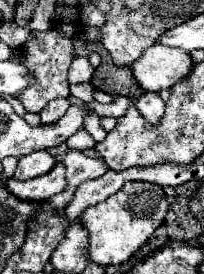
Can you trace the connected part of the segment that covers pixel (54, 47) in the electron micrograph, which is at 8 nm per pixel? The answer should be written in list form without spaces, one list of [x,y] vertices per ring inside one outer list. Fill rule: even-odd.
[[[54,24],[50,30],[46,32],[38,32],[38,30],[32,30],[28,34],[28,40],[20,46],[18,54],[24,58],[24,66],[28,68],[28,72],[32,72],[34,76],[34,84],[26,88],[26,92],[20,92],[20,96],[16,96],[24,108],[28,112],[40,112],[50,100],[54,98],[62,98],[62,96],[68,96],[68,68],[70,68],[70,62],[72,62],[72,38],[74,36],[64,36],[60,32],[60,24]]]

